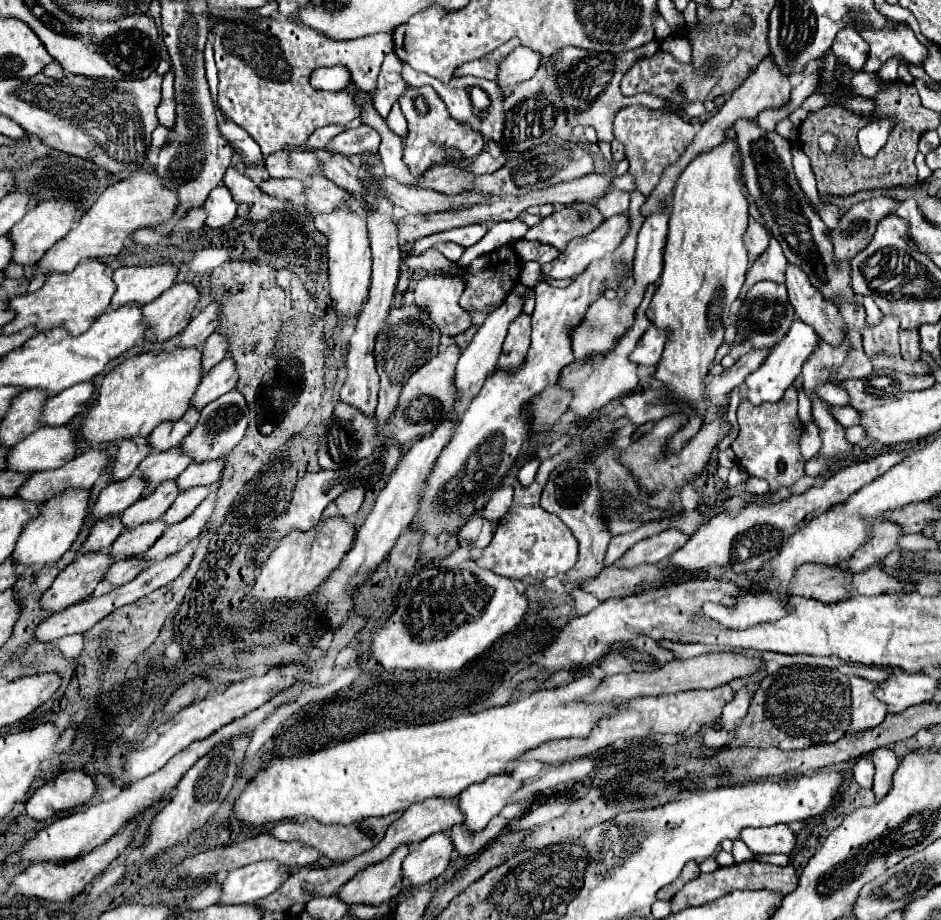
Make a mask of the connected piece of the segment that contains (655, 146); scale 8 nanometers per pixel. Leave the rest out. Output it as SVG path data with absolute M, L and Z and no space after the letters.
M628 106L622 112L618 112L614 120L614 136L618 142L626 146L626 158L630 160L628 172L634 176L636 188L644 196L650 196L662 172L682 156L690 140L696 136L696 126L688 124L680 116L670 114L666 110L648 110L644 106Z

